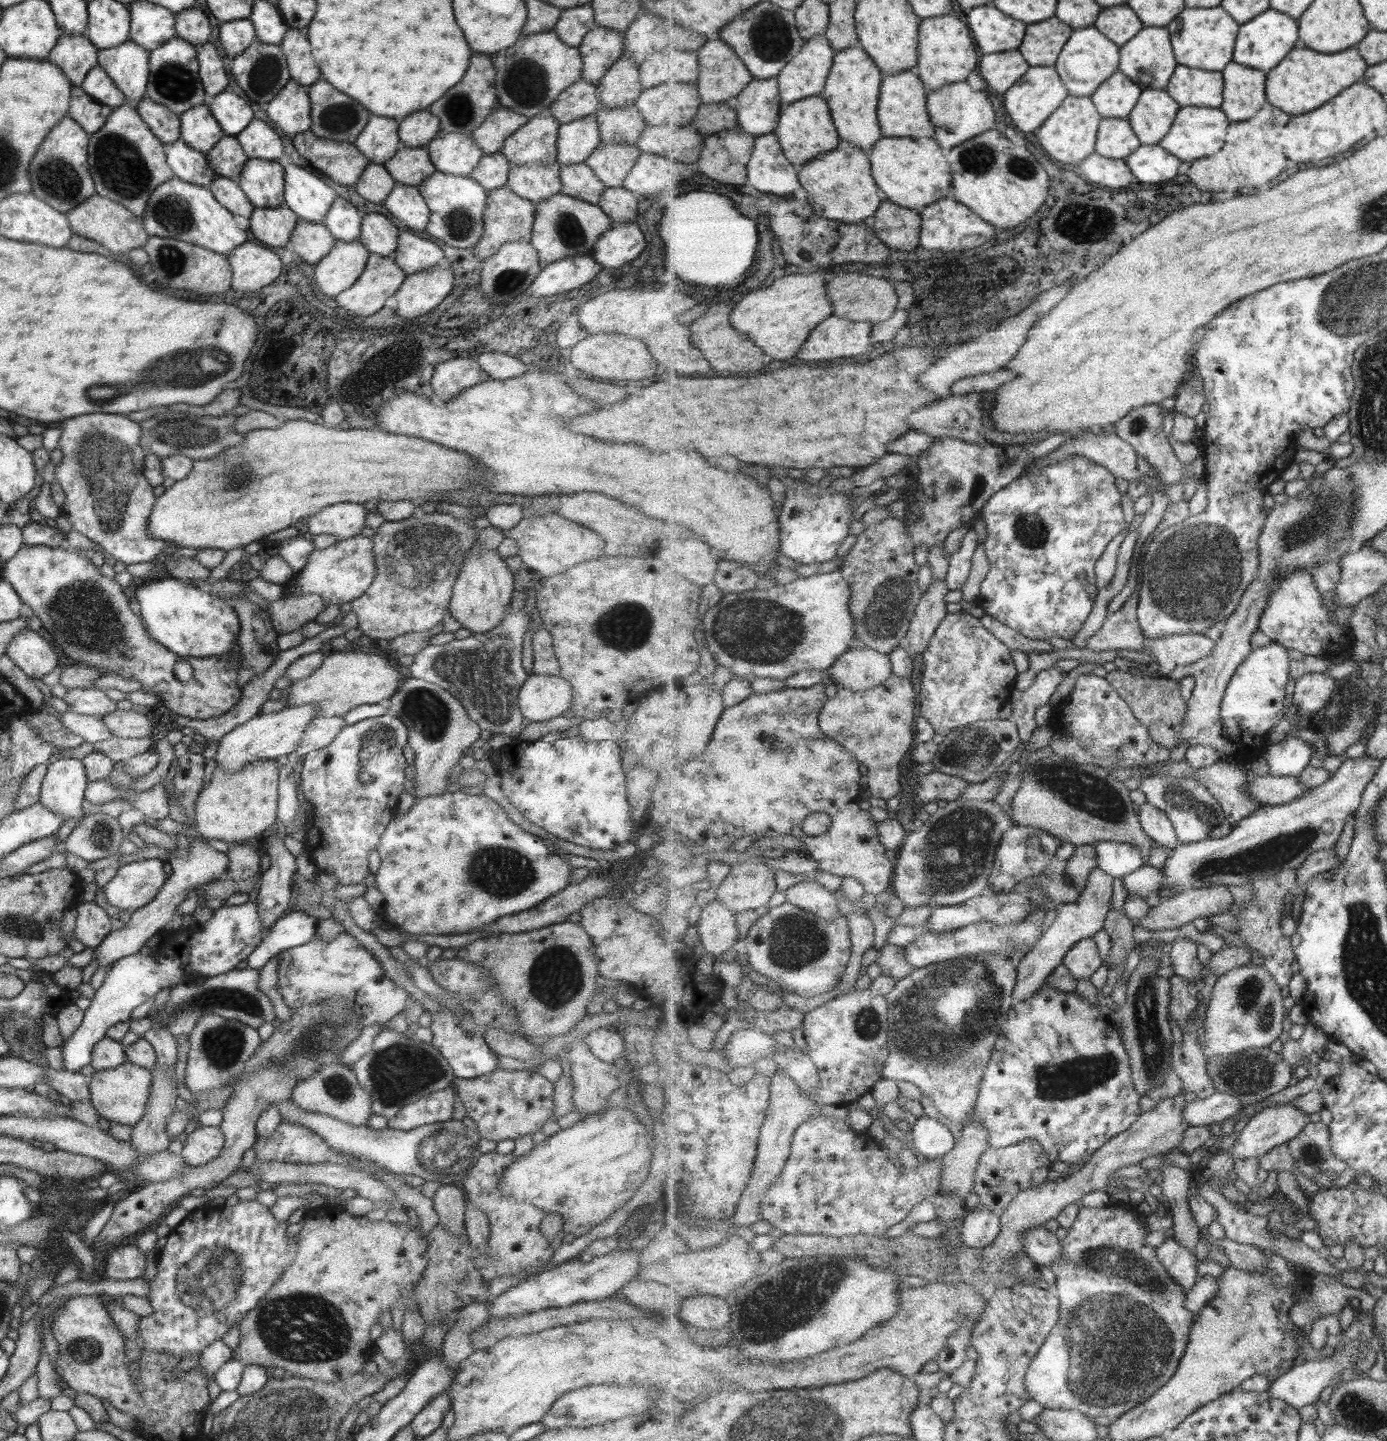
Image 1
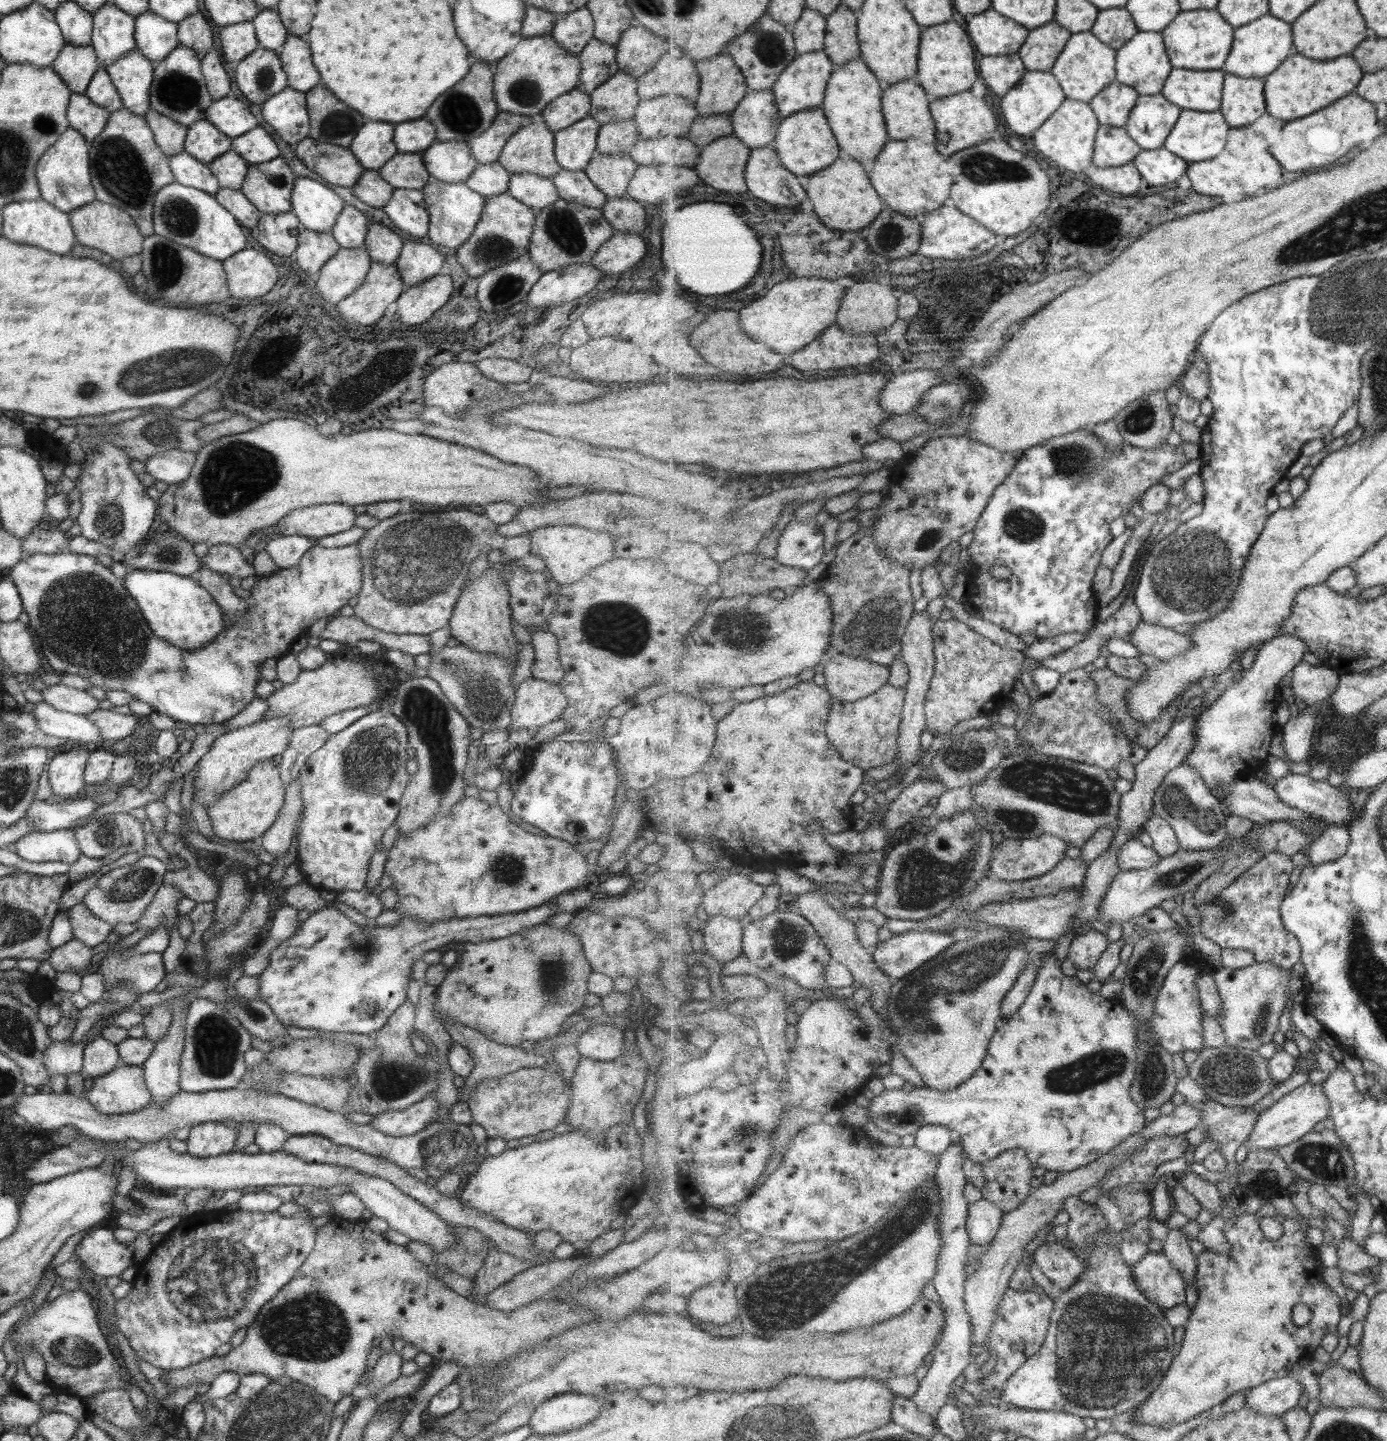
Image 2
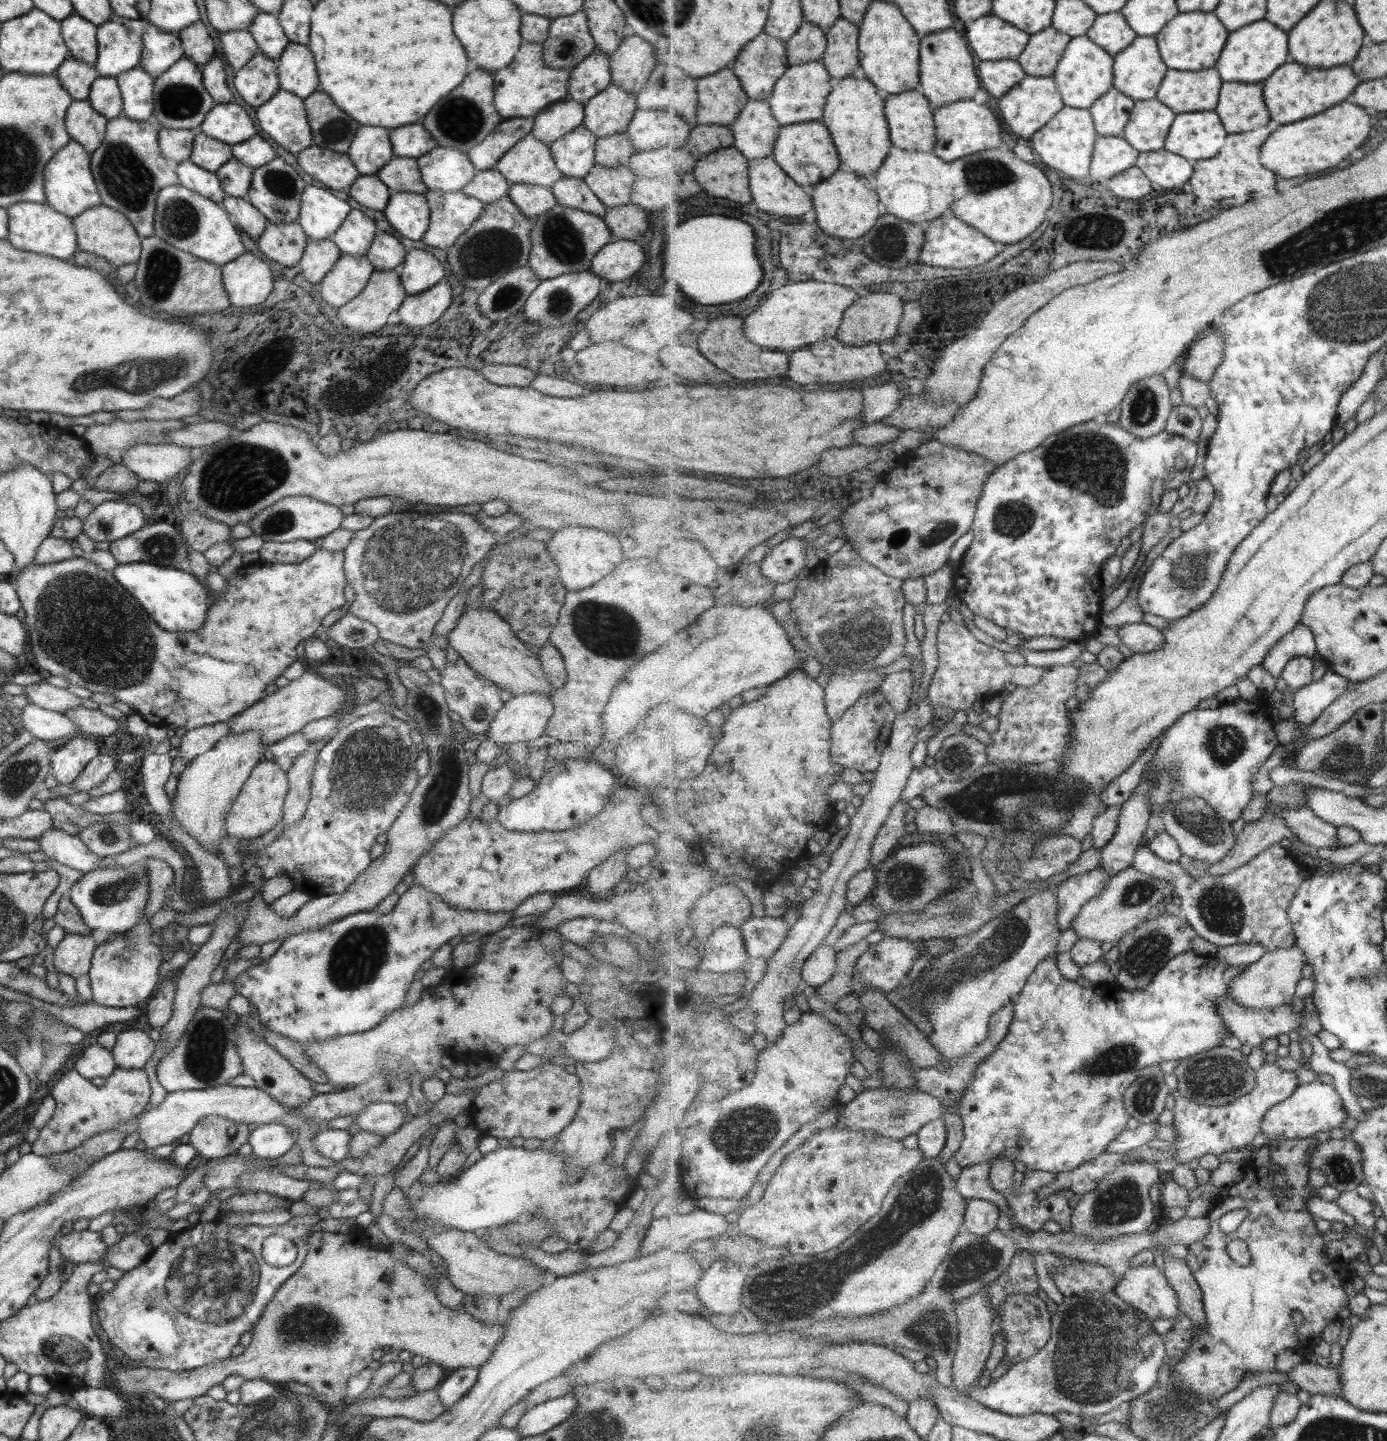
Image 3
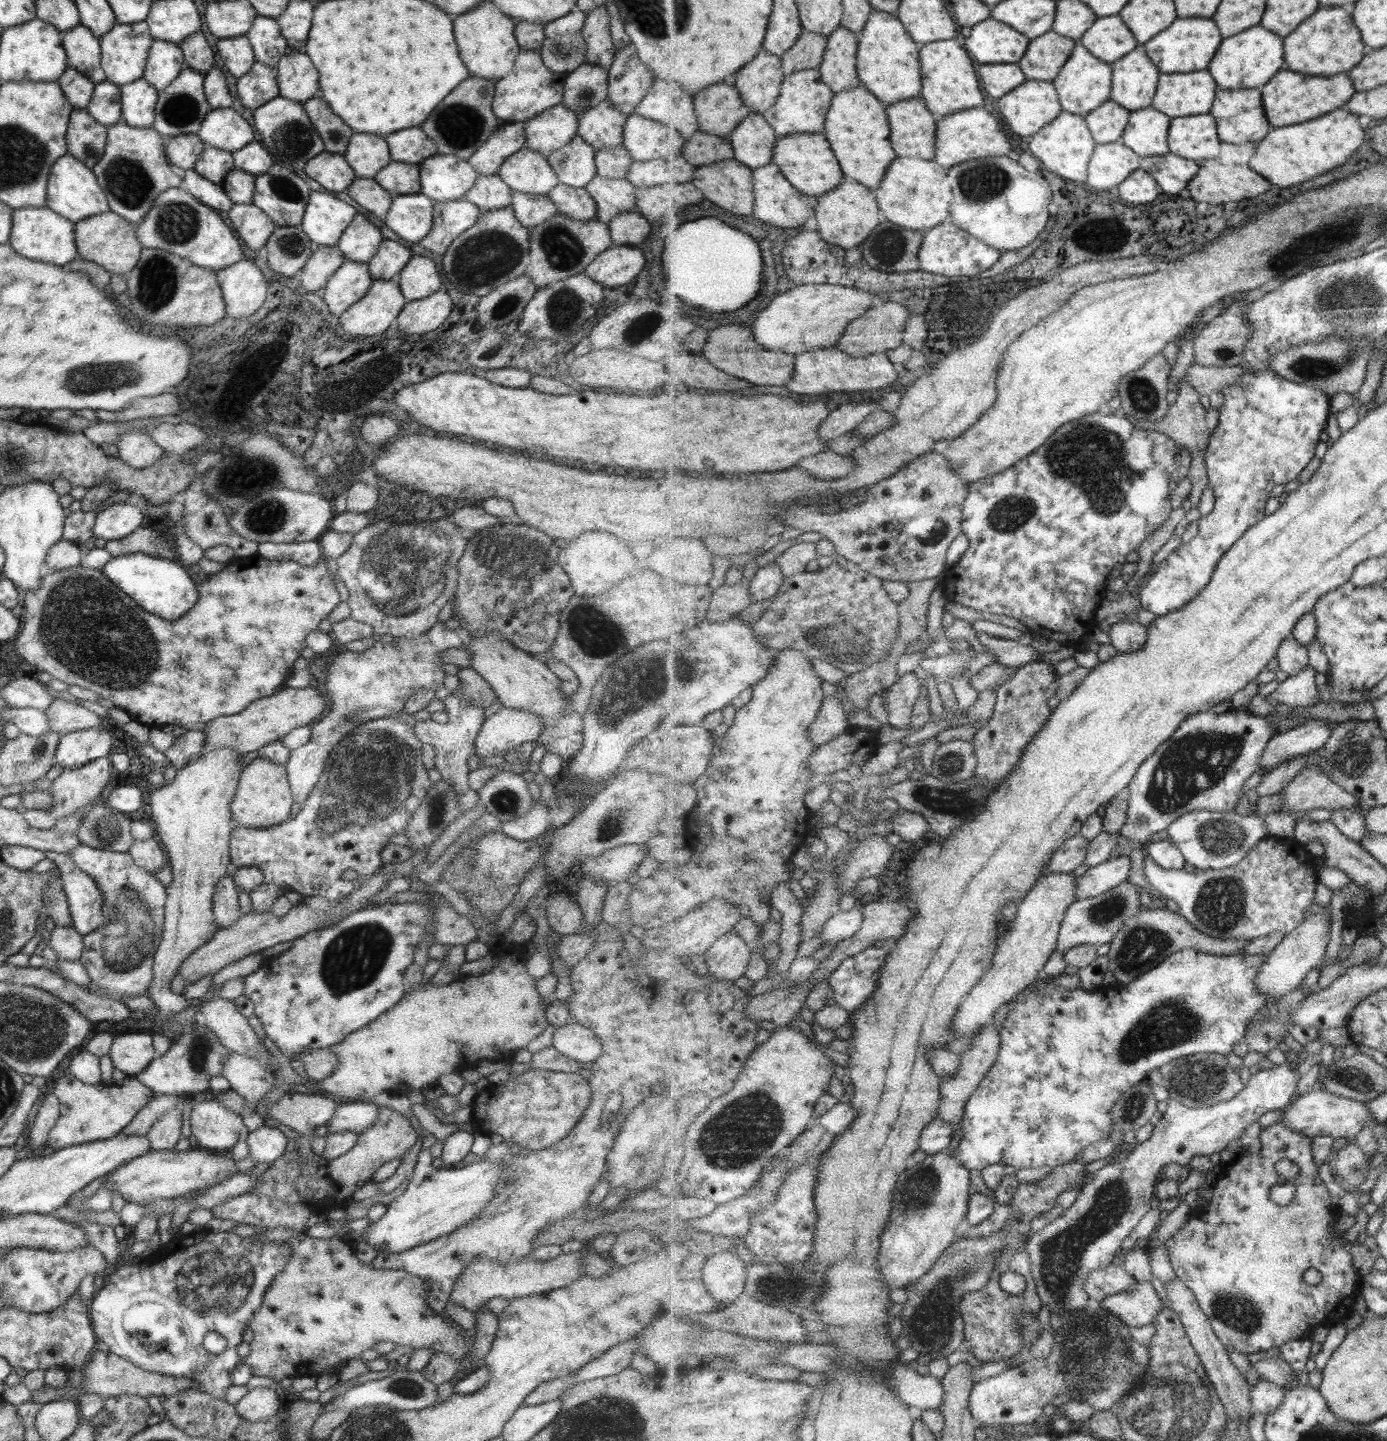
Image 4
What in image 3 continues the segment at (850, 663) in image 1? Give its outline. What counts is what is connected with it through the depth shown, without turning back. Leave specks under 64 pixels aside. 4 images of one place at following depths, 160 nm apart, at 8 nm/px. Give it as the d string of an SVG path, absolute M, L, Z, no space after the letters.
M908 656L891 662L889 666L881 666L873 670L851 670L846 666L837 665L835 673L829 674L825 697L832 725L844 716L847 709L863 697L865 690L879 690L880 684L887 675L908 671L910 667L911 660Z

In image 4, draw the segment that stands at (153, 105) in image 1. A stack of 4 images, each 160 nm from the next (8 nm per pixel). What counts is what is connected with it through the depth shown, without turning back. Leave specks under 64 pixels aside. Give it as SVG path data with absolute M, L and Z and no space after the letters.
M183 134L165 138L164 155L177 172L191 170L203 152L204 143L195 134Z

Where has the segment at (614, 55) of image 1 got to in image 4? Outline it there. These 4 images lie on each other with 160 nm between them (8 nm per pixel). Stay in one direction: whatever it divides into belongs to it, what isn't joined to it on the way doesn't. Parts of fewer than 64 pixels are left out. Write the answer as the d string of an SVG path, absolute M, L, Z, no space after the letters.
M584 63L565 77L560 104L581 118L594 105L606 99L607 71L600 66Z

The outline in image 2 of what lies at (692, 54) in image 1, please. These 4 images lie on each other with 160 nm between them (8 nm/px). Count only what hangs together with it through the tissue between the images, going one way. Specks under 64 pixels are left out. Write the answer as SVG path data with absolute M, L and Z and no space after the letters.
M660 56L653 68L636 79L636 95L640 101L655 96L684 96L697 102L700 88L696 63L687 56Z

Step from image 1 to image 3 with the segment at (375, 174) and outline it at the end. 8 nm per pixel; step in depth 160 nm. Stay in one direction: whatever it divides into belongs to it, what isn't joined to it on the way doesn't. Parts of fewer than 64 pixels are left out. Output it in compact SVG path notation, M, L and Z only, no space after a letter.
M359 175L345 192L361 206L381 211L385 208L390 195L388 188L376 175Z

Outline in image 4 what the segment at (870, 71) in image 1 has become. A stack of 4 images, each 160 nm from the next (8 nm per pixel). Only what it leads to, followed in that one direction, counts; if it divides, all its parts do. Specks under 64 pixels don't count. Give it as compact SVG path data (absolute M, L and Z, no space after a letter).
M864 85L834 95L823 133L832 144L845 178L860 182L872 190L882 183L889 166L897 157L892 145L892 125L887 107Z

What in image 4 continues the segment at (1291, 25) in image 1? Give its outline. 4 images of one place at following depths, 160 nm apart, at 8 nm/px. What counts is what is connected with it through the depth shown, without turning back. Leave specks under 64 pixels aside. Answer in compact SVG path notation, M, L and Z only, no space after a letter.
M1257 25L1240 32L1239 35L1224 38L1208 69L1212 72L1219 90L1260 89L1285 68L1285 64L1284 37L1263 25Z

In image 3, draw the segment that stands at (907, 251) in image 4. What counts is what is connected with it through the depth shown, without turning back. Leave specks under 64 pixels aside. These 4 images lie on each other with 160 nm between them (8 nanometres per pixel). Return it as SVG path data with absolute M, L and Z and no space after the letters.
M886 213L859 242L879 264L887 268L905 268L920 259L925 243L925 226Z

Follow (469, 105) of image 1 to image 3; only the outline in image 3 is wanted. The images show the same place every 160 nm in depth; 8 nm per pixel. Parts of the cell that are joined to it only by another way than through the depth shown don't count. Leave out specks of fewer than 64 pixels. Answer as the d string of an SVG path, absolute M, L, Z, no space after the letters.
M473 70L465 76L465 80L449 92L449 96L441 98L421 120L421 126L431 135L439 147L452 148L466 153L474 145L479 144L503 120L496 111L493 101L493 80L490 72Z

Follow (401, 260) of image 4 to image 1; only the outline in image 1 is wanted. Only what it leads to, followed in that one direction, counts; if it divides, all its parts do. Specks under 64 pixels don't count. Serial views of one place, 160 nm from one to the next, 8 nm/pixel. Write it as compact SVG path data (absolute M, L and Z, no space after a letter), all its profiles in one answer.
M381 213L362 214L358 241L370 252L383 257L391 257L396 249L399 230Z

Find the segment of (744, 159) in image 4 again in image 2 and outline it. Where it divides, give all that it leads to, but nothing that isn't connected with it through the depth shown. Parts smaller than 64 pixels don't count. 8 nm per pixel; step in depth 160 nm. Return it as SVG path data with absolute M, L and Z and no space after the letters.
M773 88L750 90L731 114L734 135L749 148L765 148L775 143L783 118Z

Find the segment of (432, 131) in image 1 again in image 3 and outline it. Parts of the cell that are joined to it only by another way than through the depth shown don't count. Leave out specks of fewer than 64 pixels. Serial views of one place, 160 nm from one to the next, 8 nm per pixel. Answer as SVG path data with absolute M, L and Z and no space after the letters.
M419 124L389 130L388 139L394 156L401 158L417 159L438 146Z

